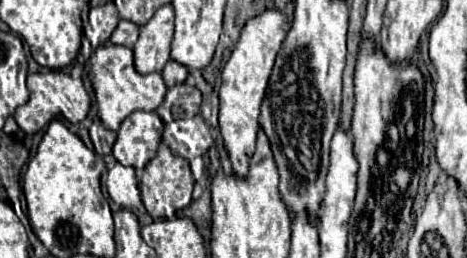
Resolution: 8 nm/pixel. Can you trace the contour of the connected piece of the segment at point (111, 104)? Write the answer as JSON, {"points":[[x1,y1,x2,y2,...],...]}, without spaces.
{"points":[[106,43,102,47,98,47,92,57,88,59,86,65,88,77,92,81,92,85,96,87,96,103,98,103,98,117,102,119,102,123,112,129,118,131,120,123,132,113,132,111,154,111,166,93,166,83,162,79,160,73,148,73,148,75,140,75,134,69,134,59,132,59,132,49,124,47,124,45,114,45,114,43]]}

